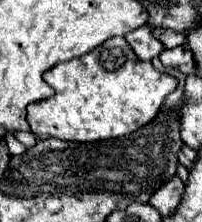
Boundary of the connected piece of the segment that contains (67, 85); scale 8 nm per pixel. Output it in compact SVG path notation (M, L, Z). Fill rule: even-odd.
M111 37L83 57L47 69L43 79L55 89L55 95L27 107L29 131L39 139L55 137L79 143L137 131L157 115L165 97L177 89L173 77L157 71L149 61L139 61L125 37Z

